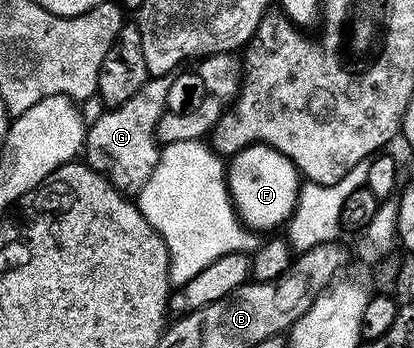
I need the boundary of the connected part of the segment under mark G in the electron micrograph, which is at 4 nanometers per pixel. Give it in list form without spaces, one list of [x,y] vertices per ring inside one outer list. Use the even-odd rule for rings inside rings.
[[[149,76],[147,83],[138,87],[138,92],[131,99],[126,99],[126,103],[121,105],[105,108],[99,119],[87,126],[83,160],[125,195],[139,195],[150,175],[154,175],[162,148],[156,140],[156,128],[170,105],[168,96],[172,93],[172,80],[171,76]]]

